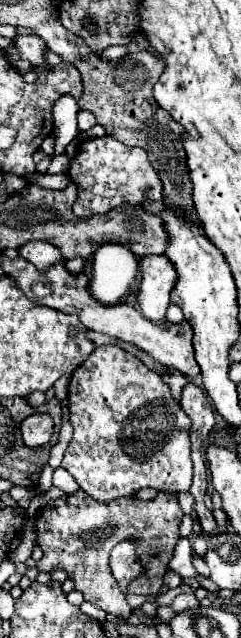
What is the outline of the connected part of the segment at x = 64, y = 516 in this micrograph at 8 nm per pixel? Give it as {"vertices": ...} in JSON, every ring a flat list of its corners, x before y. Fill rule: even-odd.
{"vertices":[[77,491,67,499,49,501,37,515,35,531,37,545,43,549,43,559,37,561,39,571,67,571,69,579,75,583,75,589,83,593,85,601,101,607,103,611,119,617,129,617,133,611,125,601,123,591,119,589,115,577,109,569,109,549,119,543,123,537,141,539,137,553,143,553,141,563,147,567,141,577,129,583,127,593,137,595,157,595,163,587,163,577,169,569,175,543,179,539,179,523,183,511,175,493,157,493,155,499,143,501,137,497,119,497,115,501,95,501,85,491],[157,547,159,555,149,555,149,549]]}

